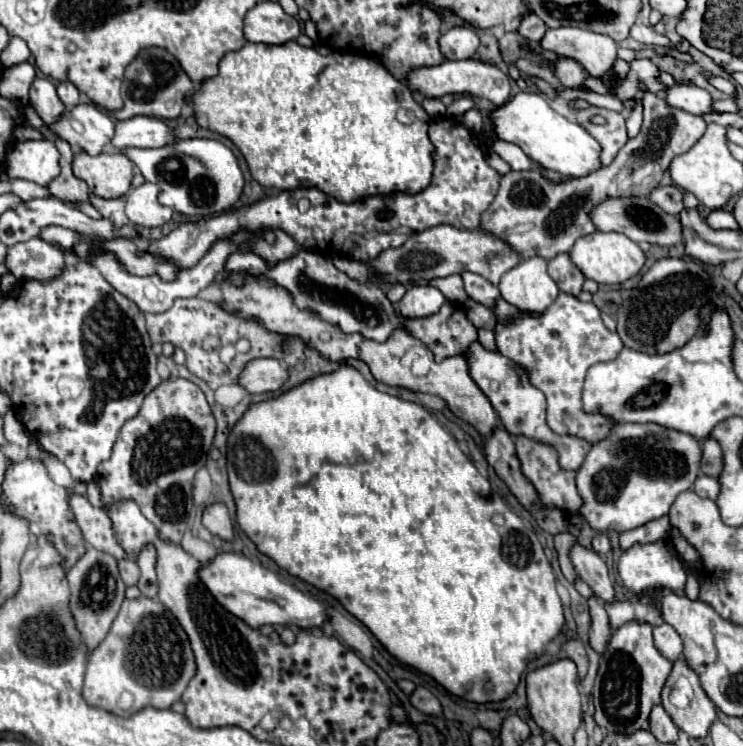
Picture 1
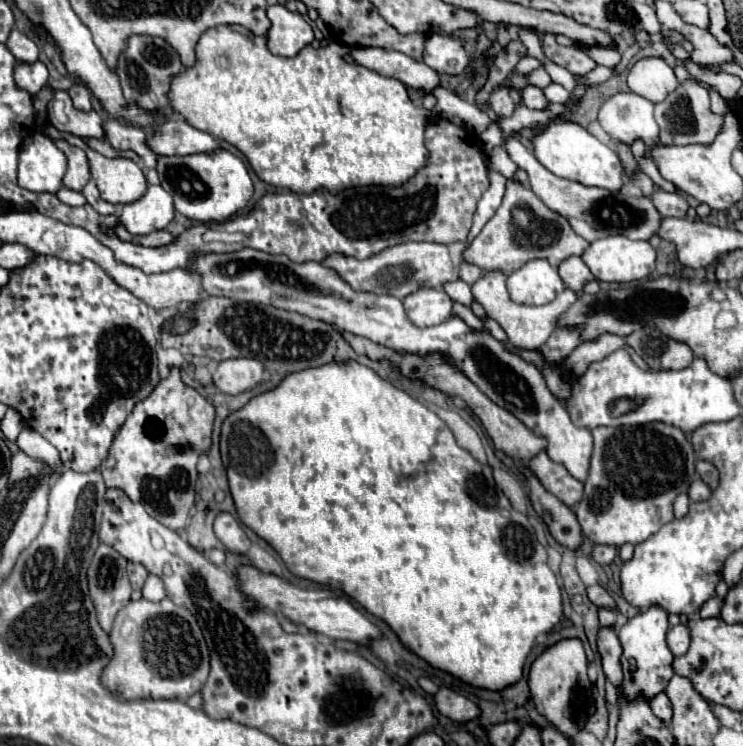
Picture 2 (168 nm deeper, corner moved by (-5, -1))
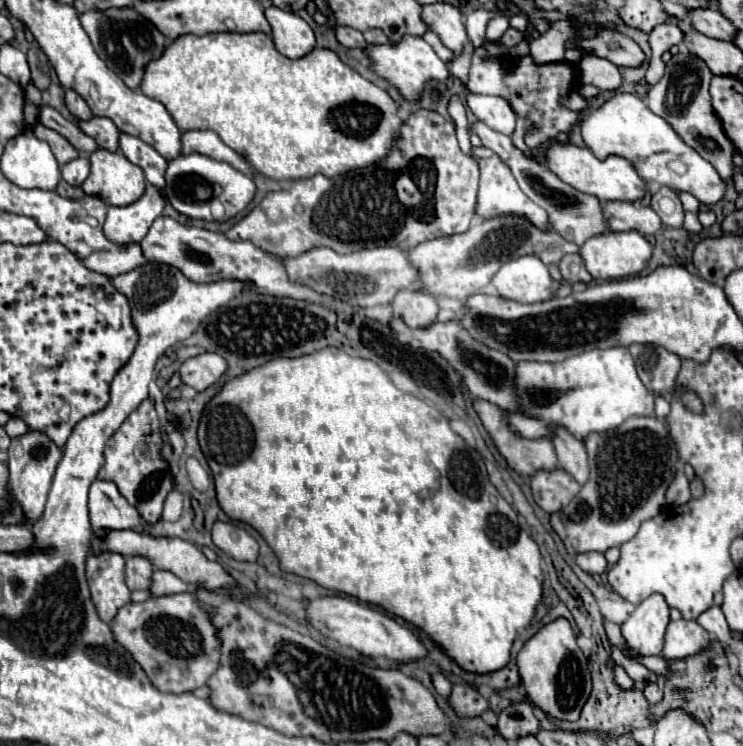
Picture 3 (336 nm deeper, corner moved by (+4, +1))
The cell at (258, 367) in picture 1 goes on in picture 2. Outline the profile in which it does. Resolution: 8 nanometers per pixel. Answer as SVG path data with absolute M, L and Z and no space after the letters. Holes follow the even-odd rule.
M225 359L213 371L213 385L227 395L239 395L263 379L265 367L257 359Z

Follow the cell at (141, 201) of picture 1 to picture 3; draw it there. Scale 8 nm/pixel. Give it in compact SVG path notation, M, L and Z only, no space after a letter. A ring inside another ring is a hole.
M146 185L146 191L138 201L124 207L108 207L104 221L106 237L118 245L140 243L152 221L162 215L164 205L164 193L154 185Z

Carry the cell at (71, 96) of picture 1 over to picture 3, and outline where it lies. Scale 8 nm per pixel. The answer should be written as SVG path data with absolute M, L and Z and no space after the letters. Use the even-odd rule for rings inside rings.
M66 89L64 93L64 101L66 101L66 107L72 115L76 115L78 119L90 119L92 117L92 111L88 109L86 101L74 91L74 89Z

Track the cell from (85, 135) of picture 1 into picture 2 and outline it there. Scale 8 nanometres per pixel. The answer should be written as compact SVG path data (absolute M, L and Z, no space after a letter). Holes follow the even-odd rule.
M107 119L105 121L105 133L107 133L107 141L115 149L135 151L147 169L157 167L157 153L153 153L151 147L147 145L145 131L141 131L137 127L129 127L117 119Z

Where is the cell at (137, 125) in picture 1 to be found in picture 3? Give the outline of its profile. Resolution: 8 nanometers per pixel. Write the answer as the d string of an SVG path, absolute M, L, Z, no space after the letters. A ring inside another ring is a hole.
M194 129L194 131L182 131L180 135L180 155L190 155L190 153L202 153L208 155L212 159L218 161L228 161L230 165L236 165L236 169L240 169L242 173L248 173L250 177L256 173L246 161L244 157L240 157L236 151L232 151L228 145L222 143L222 139L212 133L212 131L204 131L204 129Z

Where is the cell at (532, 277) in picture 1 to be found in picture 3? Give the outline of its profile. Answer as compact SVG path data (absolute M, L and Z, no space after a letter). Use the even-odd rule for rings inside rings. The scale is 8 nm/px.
M532 255L518 257L502 269L492 279L498 295L512 299L516 303L540 303L552 297L548 267Z

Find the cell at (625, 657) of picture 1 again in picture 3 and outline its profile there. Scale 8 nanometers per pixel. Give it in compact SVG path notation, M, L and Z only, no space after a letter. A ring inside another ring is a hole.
M654 593L644 599L630 617L622 623L622 637L628 643L628 649L622 651L626 657L648 657L660 655L664 645L664 631L668 625L668 605L662 595Z

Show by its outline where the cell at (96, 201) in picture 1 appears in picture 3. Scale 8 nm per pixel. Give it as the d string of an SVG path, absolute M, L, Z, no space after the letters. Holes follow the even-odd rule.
M82 155L62 167L62 177L68 185L80 187L84 183L84 179L88 177L88 171L90 171L90 161L86 155Z

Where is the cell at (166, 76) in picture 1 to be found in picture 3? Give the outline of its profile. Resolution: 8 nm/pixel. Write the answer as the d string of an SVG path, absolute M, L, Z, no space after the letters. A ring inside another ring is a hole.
M134 9L88 11L80 15L80 21L96 53L100 53L108 69L112 69L130 89L140 87L146 65L154 59L160 59L166 49L166 37L150 21L144 21L144 17L140 17Z

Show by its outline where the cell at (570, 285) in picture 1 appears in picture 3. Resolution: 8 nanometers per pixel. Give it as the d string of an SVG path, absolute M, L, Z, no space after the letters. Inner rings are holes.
M574 253L574 255L564 255L564 257L560 259L560 263L558 263L558 269L560 269L564 281L568 281L568 283L576 283L576 281L590 283L590 281L592 281L592 277L590 277L590 273L586 271L584 261L582 261L582 257L580 257L578 253Z

